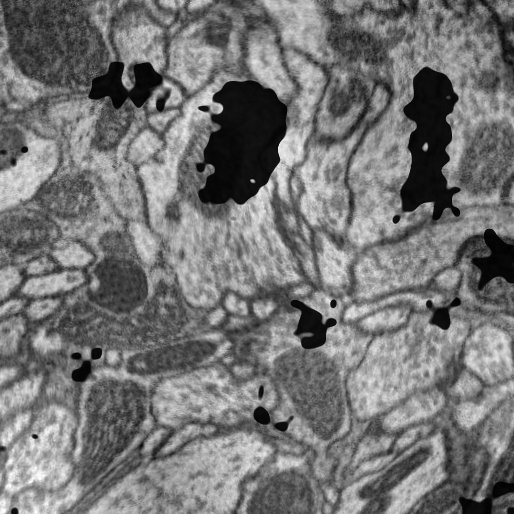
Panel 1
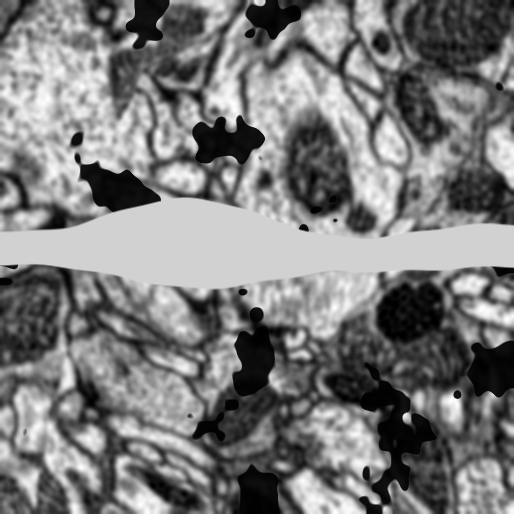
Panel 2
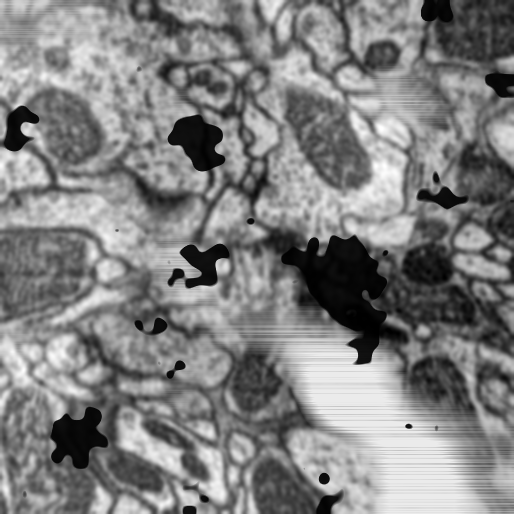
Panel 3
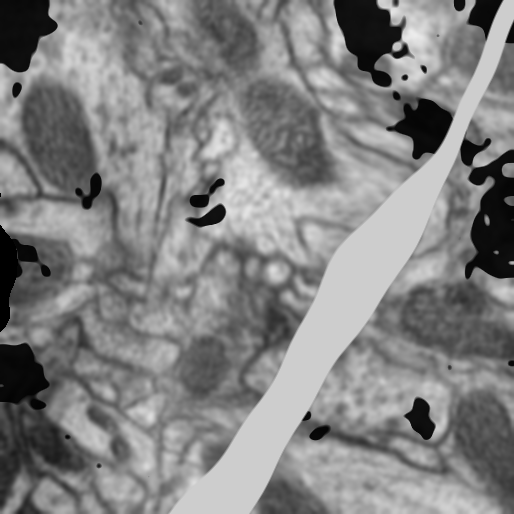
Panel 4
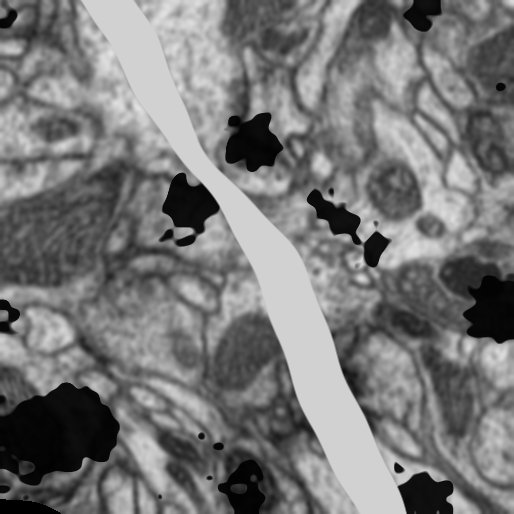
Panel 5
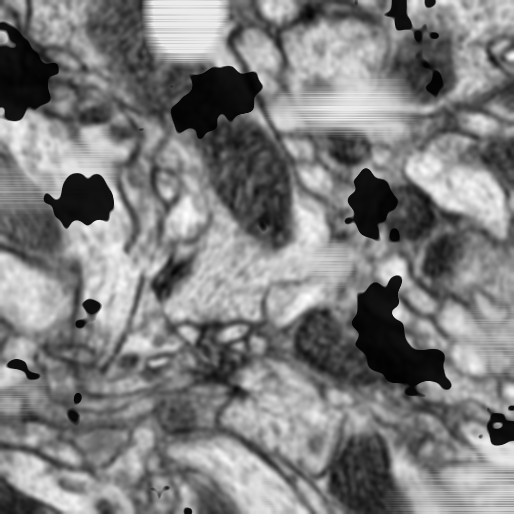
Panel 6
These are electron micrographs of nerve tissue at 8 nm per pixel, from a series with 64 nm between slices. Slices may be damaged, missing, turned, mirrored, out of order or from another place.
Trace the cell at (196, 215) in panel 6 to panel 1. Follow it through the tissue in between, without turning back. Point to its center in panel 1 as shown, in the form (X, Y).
(288, 148)

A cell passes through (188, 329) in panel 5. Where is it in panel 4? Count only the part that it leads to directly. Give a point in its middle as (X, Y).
(154, 356)

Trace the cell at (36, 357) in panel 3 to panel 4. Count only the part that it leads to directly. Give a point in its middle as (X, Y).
(11, 331)

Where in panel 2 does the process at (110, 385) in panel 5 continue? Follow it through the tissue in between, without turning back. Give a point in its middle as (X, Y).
(92, 440)

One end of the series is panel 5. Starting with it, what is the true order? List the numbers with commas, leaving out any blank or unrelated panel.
5, 2, 1, 3, 4, 6

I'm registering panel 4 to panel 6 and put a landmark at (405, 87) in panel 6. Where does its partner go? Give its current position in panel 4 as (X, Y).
(502, 73)

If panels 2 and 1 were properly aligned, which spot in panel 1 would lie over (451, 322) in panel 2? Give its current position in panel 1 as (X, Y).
(77, 298)

